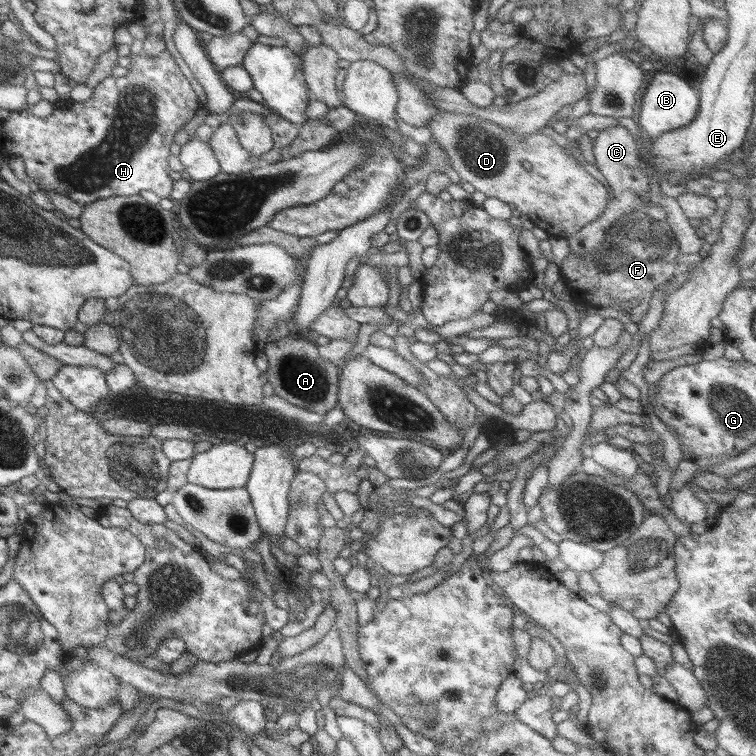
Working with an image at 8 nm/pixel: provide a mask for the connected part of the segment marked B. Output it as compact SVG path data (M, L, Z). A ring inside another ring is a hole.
M667 69L653 76L646 92L640 100L640 110L638 110L638 125L642 131L646 132L652 138L659 137L664 132L686 126L699 112L699 94L698 90L692 88L688 82L683 79L682 71L676 69Z

